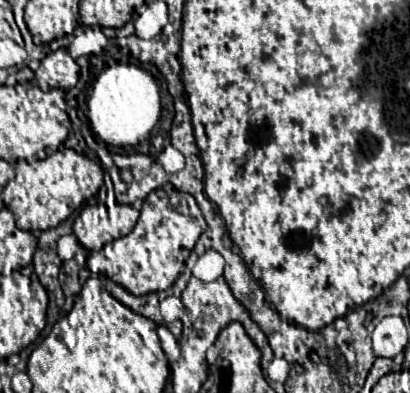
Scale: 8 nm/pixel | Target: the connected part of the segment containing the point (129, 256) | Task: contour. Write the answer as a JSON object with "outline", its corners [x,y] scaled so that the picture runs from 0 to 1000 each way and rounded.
{"outline":[[[378,481],[349,511],[344,552],[324,588],[256,623],[246,636],[222,641],[210,677],[227,700],[256,700],[324,751],[402,740],[446,690],[451,659],[500,583],[505,567],[461,491],[432,486],[432,517],[422,517],[407,486]]]}

